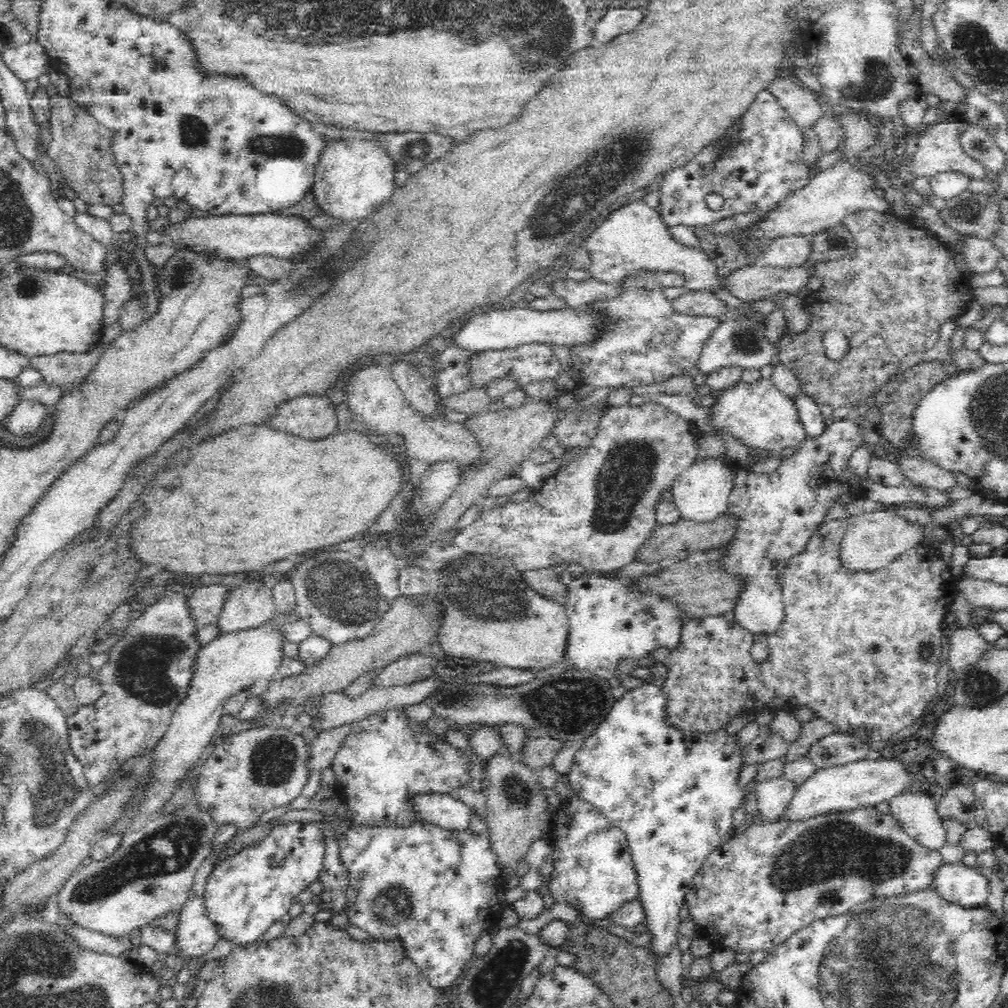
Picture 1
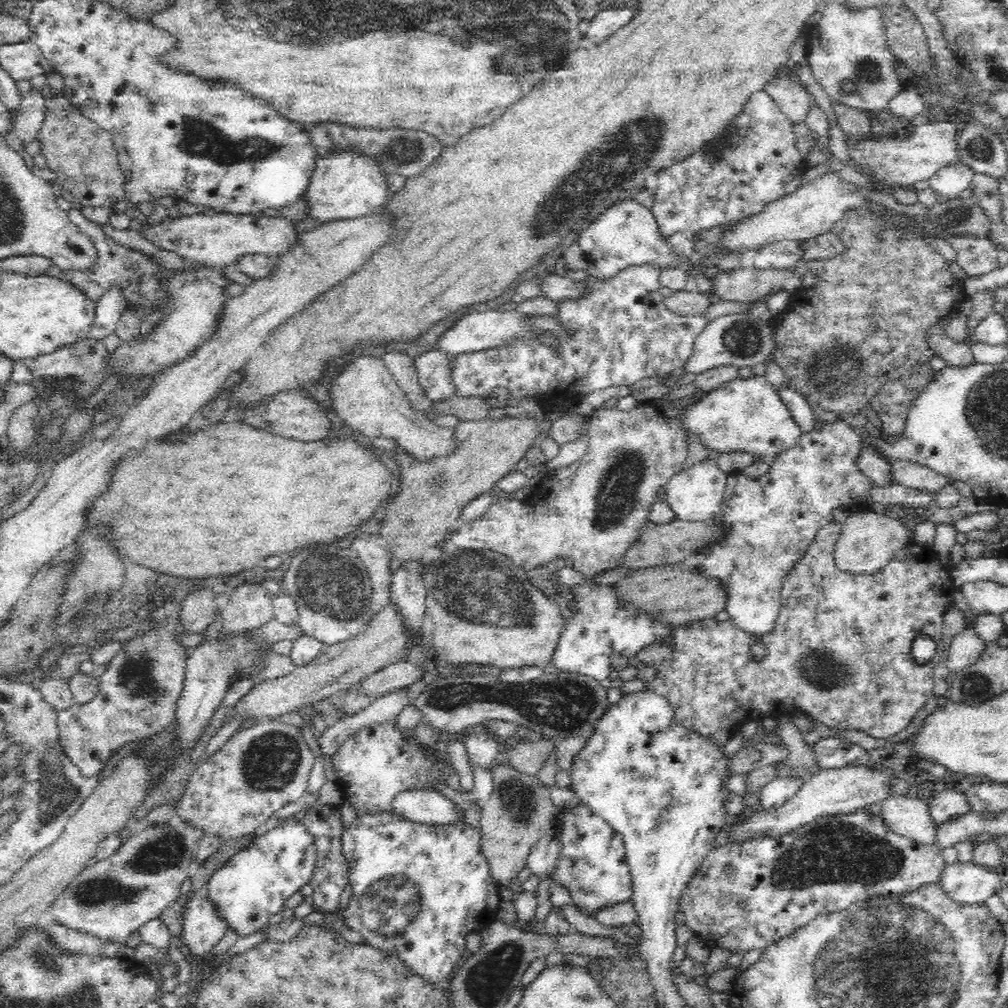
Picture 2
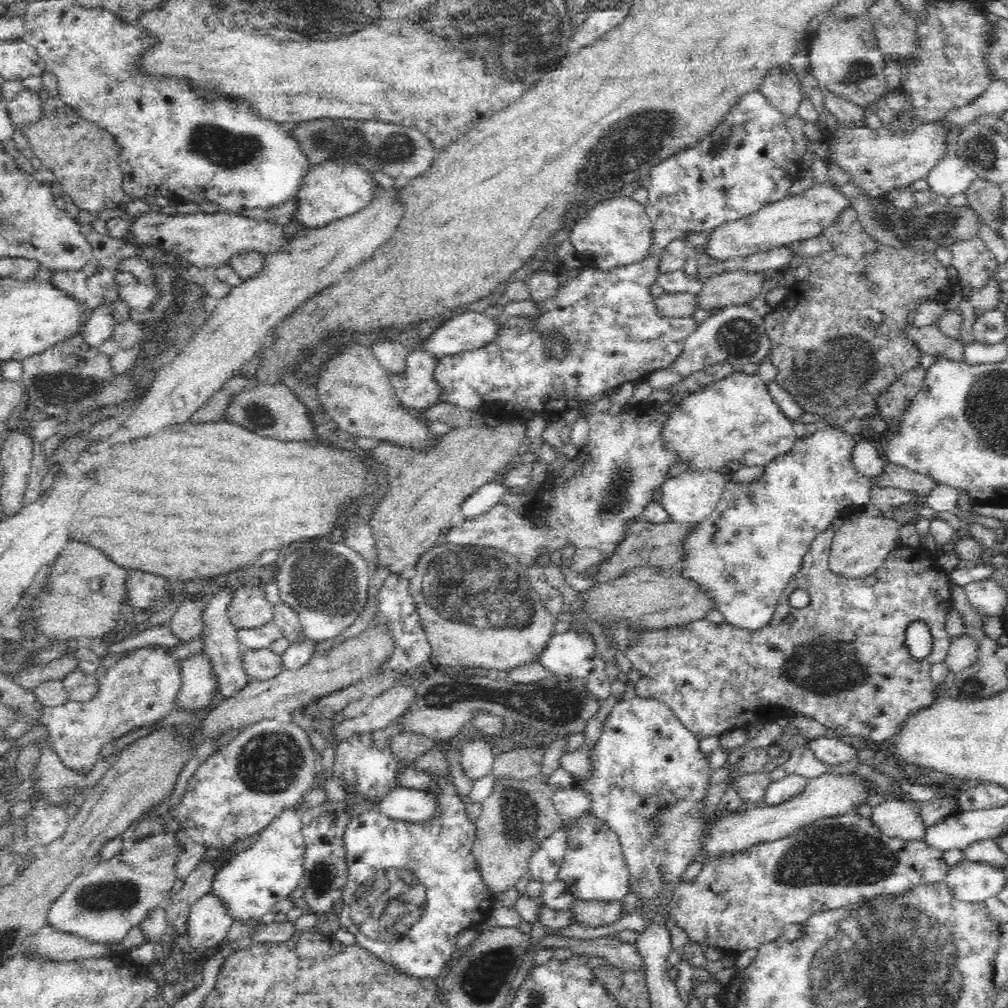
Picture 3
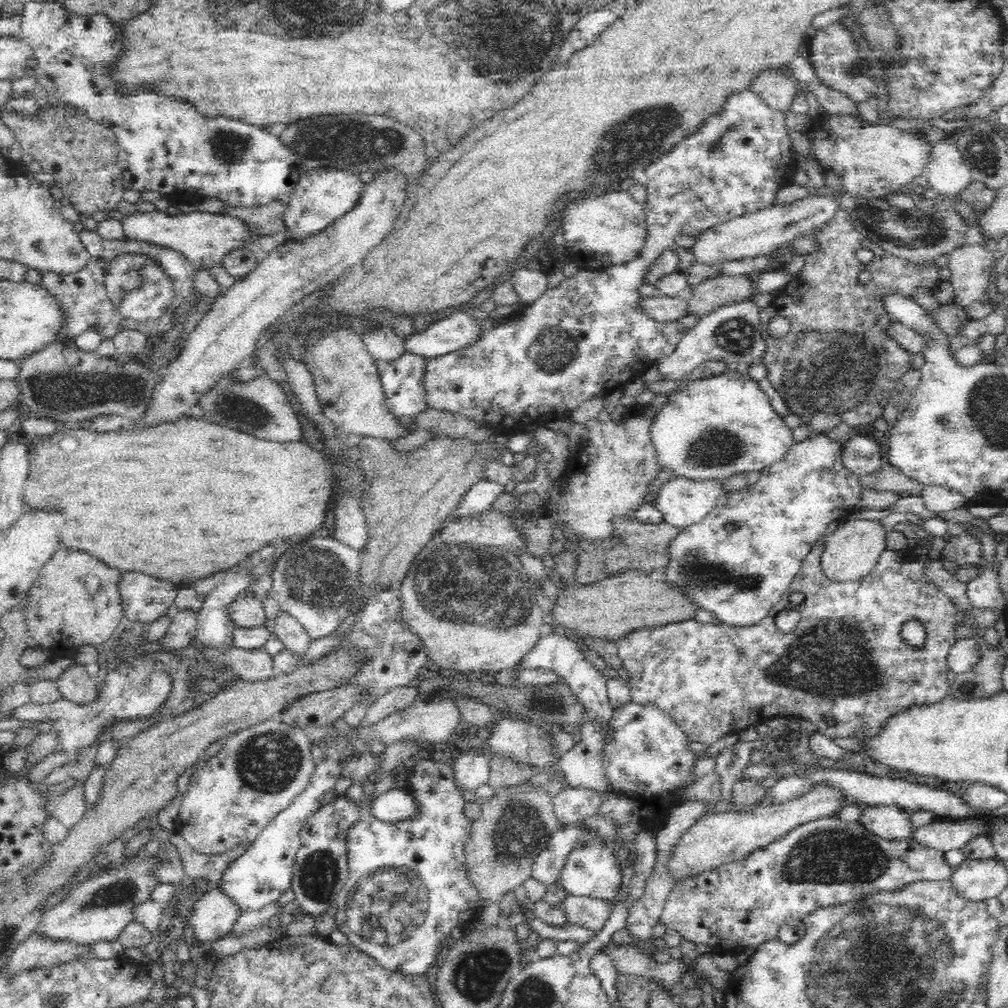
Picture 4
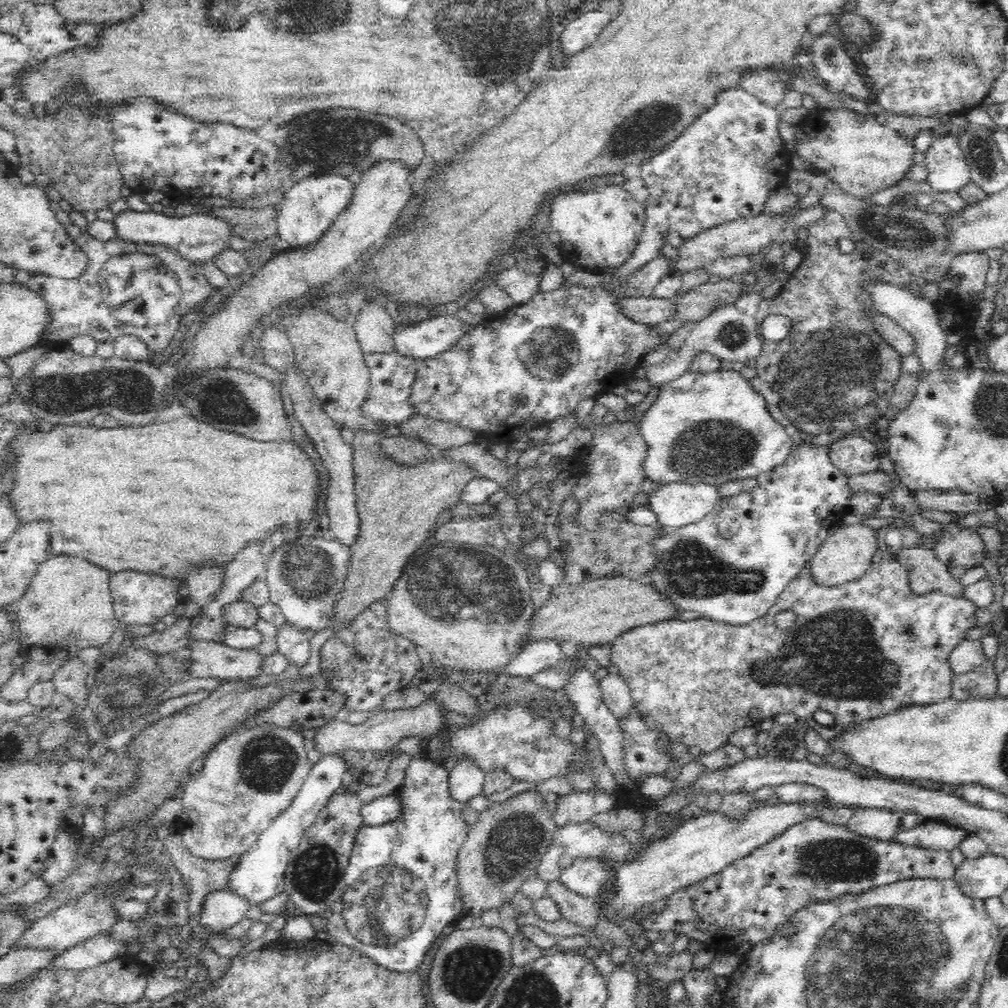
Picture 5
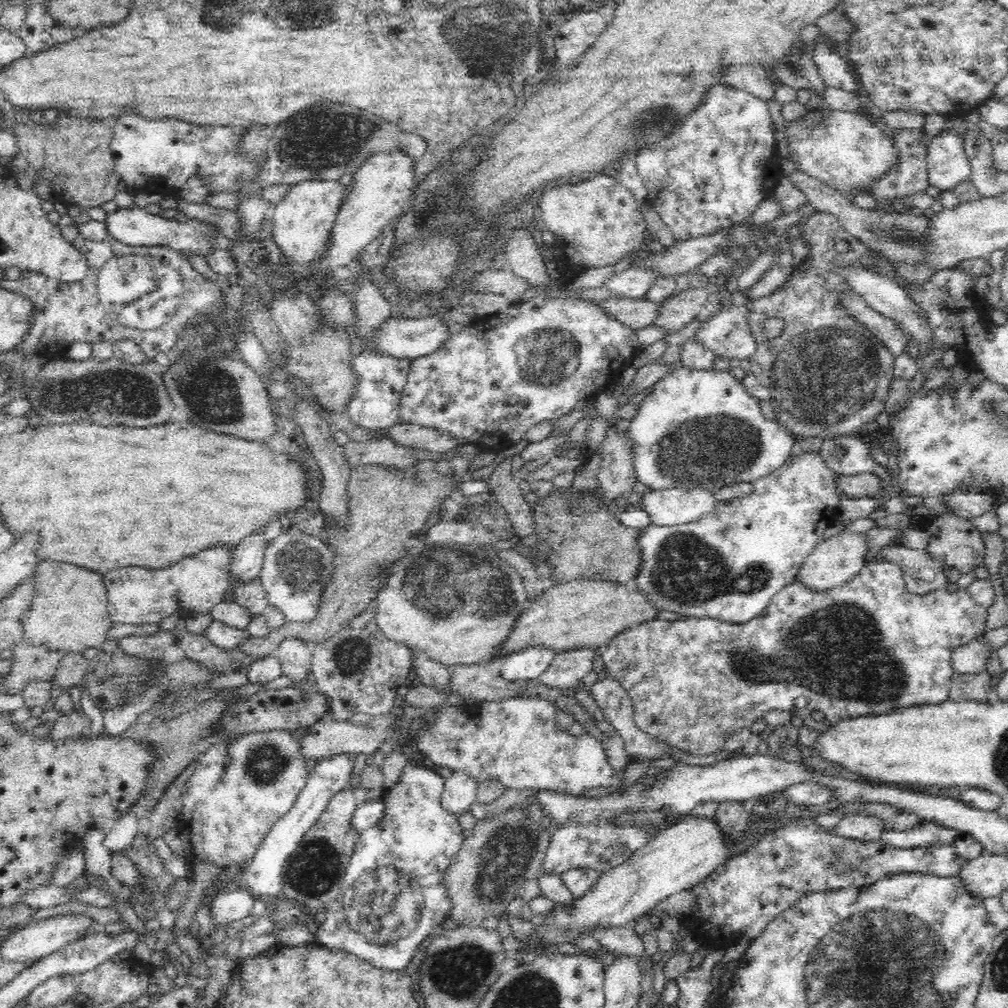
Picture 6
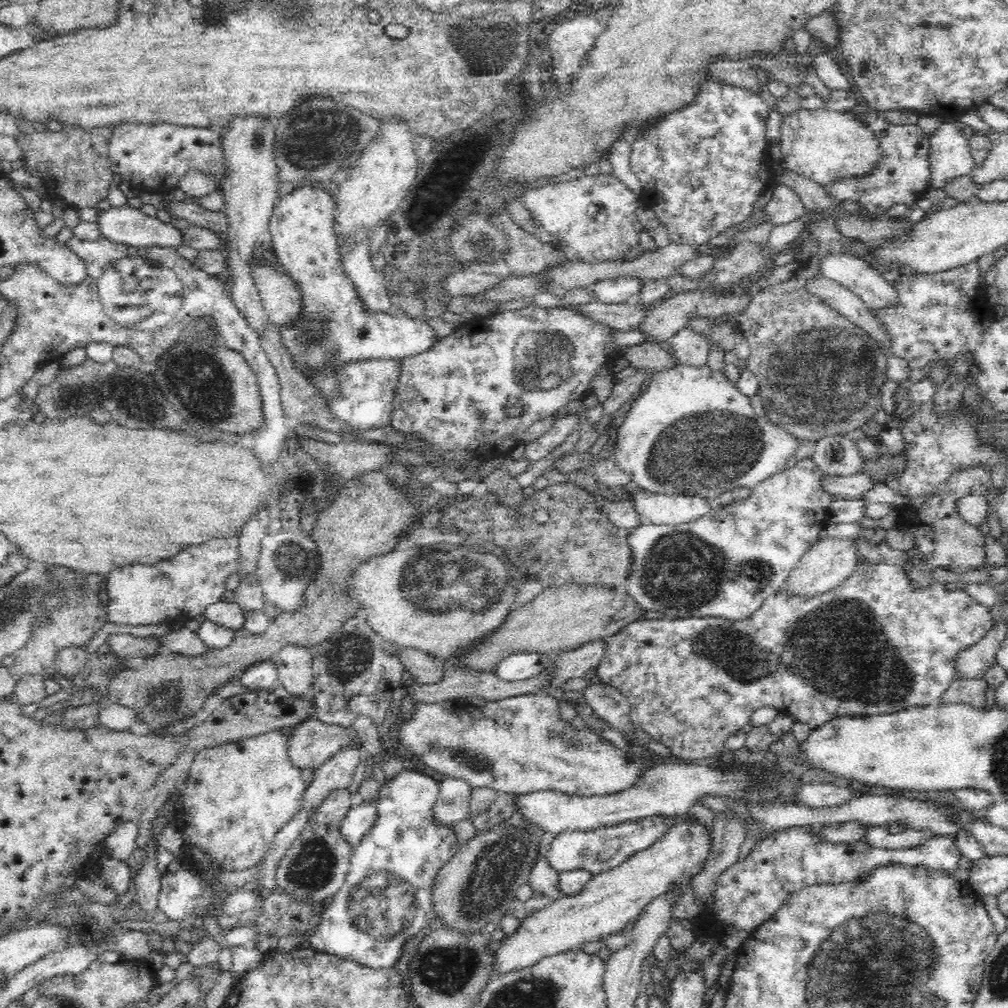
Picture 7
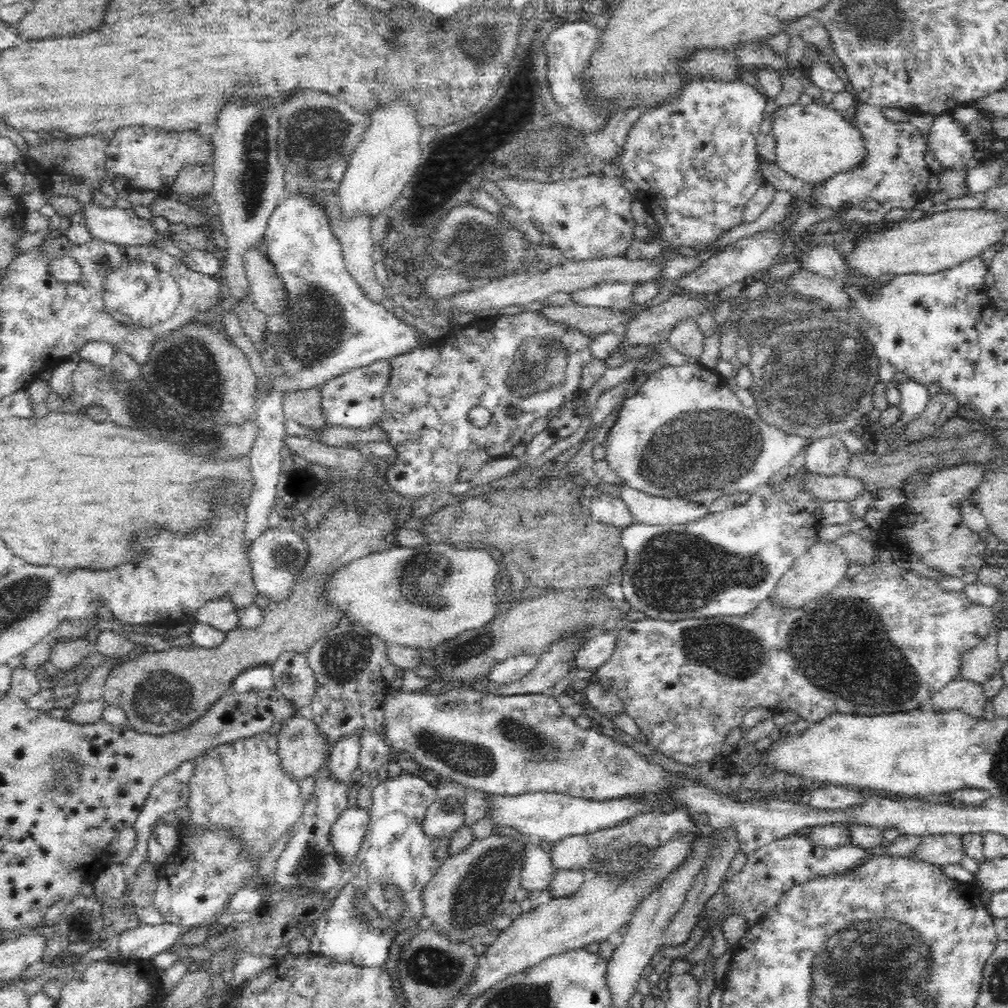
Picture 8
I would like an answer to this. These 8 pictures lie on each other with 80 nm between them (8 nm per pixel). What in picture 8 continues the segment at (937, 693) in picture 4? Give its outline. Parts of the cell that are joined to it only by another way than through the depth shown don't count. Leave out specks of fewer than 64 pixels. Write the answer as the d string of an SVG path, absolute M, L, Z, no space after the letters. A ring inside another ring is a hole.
M892 563L891 565L870 565L865 567L862 571L859 572L854 578L846 578L841 583L840 586L836 586L835 589L832 589L828 594L821 596L815 601L805 603L804 606L786 606L779 605L779 602L770 602L770 598L763 600L756 610L752 610L750 614L745 614L742 617L702 617L702 618L687 618L680 620L662 620L662 619L653 619L646 616L644 619L636 620L633 622L626 622L616 629L616 640L614 645L614 650L612 651L612 656L600 666L600 668L595 669L595 678L597 682L600 683L602 687L616 693L616 696L620 697L624 701L624 707L626 707L626 714L630 718L634 719L634 722L642 733L646 734L646 738L650 745L647 745L647 748L652 748L653 750L658 750L670 758L676 759L676 761L690 763L691 765L695 762L704 762L705 760L710 760L714 758L716 754L720 752L722 746L724 746L724 740L726 736L742 726L742 720L744 720L744 714L756 706L763 706L768 708L770 711L775 713L786 712L786 710L792 710L792 712L798 712L798 716L802 720L808 722L809 725L815 725L818 722L822 722L824 718L832 714L853 714L853 715L881 715L881 714L892 714L892 713L903 713L907 710L925 708L934 697L934 694L939 693L940 690L944 689L950 682L957 680L959 678L960 665L962 660L962 655L965 652L968 652L973 646L976 646L980 641L983 641L984 638L988 636L992 627L996 626L997 621L995 619L997 611L993 611L992 607L982 606L976 603L973 603L968 595L964 594L963 591L959 592L948 592L948 590L942 590L934 579L920 577L920 575L914 573L913 571L907 571L904 568L898 566L898 564Z

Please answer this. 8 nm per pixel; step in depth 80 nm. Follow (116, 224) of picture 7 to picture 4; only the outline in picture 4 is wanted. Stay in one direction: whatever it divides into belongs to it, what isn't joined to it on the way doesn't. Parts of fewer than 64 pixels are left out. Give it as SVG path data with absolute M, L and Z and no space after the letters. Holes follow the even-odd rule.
M136 212L122 218L126 238L144 241L156 246L175 250L187 258L196 269L209 269L214 264L223 262L224 256L232 251L242 249L248 242L262 238L256 226L248 225L241 218L232 215L190 212L190 214L168 215L166 212Z

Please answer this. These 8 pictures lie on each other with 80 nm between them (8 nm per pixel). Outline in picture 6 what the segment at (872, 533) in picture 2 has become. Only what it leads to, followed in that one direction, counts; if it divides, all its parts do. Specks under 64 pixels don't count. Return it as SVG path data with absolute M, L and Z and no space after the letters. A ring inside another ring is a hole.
M842 530L840 534L832 536L823 542L804 560L804 566L800 570L796 580L802 582L812 590L828 590L843 585L860 574L860 570L868 562L868 536L862 532L852 532L852 530Z

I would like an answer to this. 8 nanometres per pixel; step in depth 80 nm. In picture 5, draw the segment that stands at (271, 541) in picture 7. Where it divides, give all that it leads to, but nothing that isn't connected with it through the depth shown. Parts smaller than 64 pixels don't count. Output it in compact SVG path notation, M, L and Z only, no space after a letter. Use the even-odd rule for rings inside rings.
M301 536L280 546L265 561L269 600L281 608L286 620L311 632L331 629L336 618L336 606L344 596L346 580L352 566L350 546L336 540Z

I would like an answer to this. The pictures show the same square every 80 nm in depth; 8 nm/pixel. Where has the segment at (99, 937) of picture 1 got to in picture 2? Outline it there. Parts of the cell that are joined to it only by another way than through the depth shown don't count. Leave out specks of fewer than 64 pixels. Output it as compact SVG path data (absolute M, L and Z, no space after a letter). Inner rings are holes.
M57 923L48 926L46 930L63 950L76 952L77 954L117 957L125 952L124 943L97 938L92 934L67 928L64 924Z

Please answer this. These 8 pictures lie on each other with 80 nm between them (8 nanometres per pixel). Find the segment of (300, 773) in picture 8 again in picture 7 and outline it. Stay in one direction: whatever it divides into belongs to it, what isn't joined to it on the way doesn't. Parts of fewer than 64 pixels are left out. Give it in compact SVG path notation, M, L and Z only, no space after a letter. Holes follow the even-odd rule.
M320 719L302 722L288 739L288 755L294 765L302 769L314 770L344 748L355 748L359 752L364 748L364 741L351 726L334 725Z

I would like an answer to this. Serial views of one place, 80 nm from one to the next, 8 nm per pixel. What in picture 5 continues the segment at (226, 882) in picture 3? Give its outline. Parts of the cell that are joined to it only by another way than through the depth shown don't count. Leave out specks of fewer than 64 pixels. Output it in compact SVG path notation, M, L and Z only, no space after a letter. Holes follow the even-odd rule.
M341 753L324 754L313 765L291 805L260 833L256 844L241 855L237 865L232 869L228 879L228 889L232 893L238 895L242 901L246 901L250 907L258 907L285 892L286 870L292 852L300 846L303 830L318 818L319 812L342 784L346 772L348 772L346 761Z

